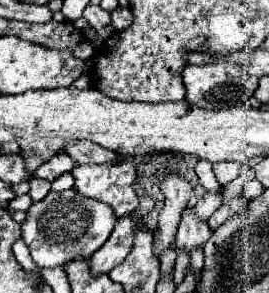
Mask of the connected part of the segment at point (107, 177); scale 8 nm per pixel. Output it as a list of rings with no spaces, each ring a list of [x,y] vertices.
[[[131,157],[123,159],[121,163],[107,163],[107,165],[77,165],[71,173],[75,177],[73,189],[81,193],[83,197],[107,203],[117,217],[123,217],[127,213],[133,213],[139,205],[137,193],[133,189],[135,183],[135,165],[131,163]]]

